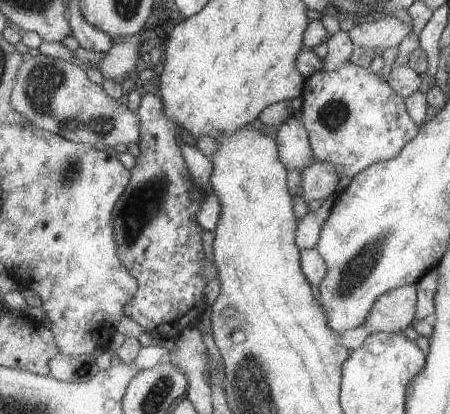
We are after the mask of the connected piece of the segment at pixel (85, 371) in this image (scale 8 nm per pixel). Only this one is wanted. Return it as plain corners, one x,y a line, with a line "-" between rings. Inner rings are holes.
59,352
48,364
52,378
78,384
93,379
100,370
93,354
70,356

